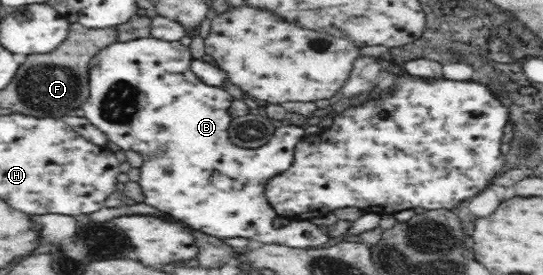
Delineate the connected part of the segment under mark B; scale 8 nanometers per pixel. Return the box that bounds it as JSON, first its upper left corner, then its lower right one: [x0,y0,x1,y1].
[81,36,330,249]

